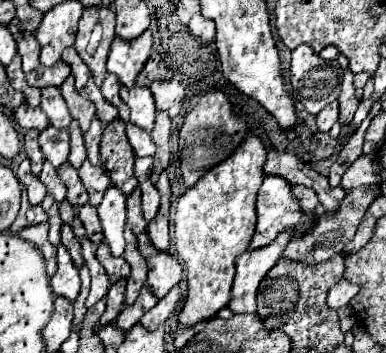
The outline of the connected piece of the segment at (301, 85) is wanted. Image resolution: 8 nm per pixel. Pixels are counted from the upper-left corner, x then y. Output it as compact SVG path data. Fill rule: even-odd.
M300 44L292 52L290 74L294 98L310 114L318 114L338 98L342 68L336 60L322 60L310 46Z

